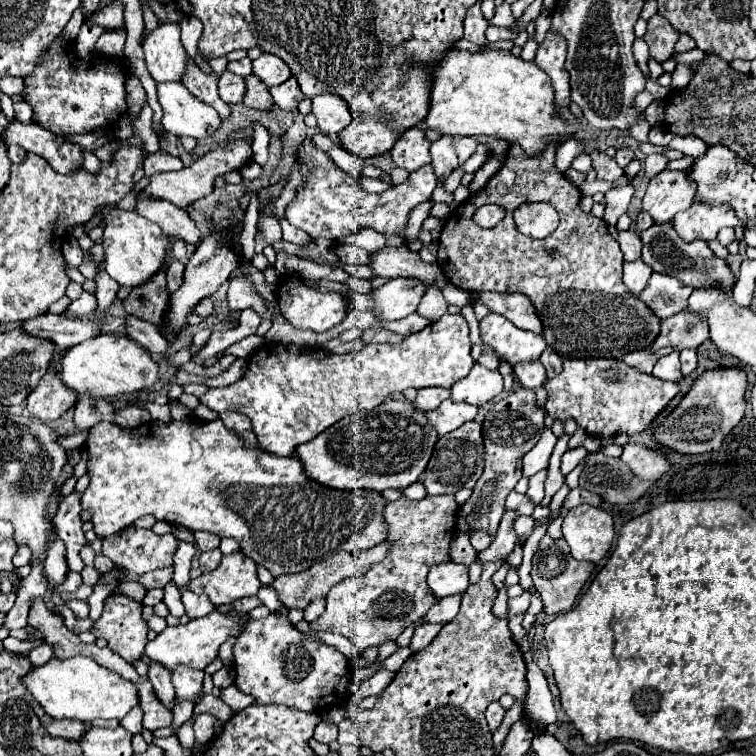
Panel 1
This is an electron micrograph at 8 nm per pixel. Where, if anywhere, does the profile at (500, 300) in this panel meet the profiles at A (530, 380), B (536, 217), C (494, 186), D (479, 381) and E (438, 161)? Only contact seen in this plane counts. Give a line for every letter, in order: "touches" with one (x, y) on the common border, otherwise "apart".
A: apart
B: apart
C: touches (524, 297)
D: apart
E: apart

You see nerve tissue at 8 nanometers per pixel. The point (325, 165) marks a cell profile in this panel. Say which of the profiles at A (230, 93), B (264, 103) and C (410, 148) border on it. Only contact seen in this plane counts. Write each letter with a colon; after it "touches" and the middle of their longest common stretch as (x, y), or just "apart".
A: apart
B: apart
C: touches (419, 167)

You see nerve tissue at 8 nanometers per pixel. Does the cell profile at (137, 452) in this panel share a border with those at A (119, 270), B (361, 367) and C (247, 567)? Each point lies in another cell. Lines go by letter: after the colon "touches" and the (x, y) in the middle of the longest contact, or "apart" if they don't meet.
A: apart
B: touches (276, 454)
C: touches (249, 557)

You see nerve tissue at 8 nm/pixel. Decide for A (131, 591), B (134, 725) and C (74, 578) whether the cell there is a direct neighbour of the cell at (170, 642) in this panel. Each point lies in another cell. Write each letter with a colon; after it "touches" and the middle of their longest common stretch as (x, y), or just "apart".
A: apart
B: apart
C: apart

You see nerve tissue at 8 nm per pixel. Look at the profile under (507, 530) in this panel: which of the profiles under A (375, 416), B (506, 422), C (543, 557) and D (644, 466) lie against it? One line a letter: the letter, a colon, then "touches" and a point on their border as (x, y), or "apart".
A: apart
B: touches (499, 521)
C: apart
D: apart

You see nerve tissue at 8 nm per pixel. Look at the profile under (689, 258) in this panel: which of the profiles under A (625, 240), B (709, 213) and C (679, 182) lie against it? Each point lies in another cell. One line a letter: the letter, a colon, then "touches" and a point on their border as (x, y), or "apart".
A: touches (642, 245)
B: touches (682, 238)
C: touches (662, 223)

